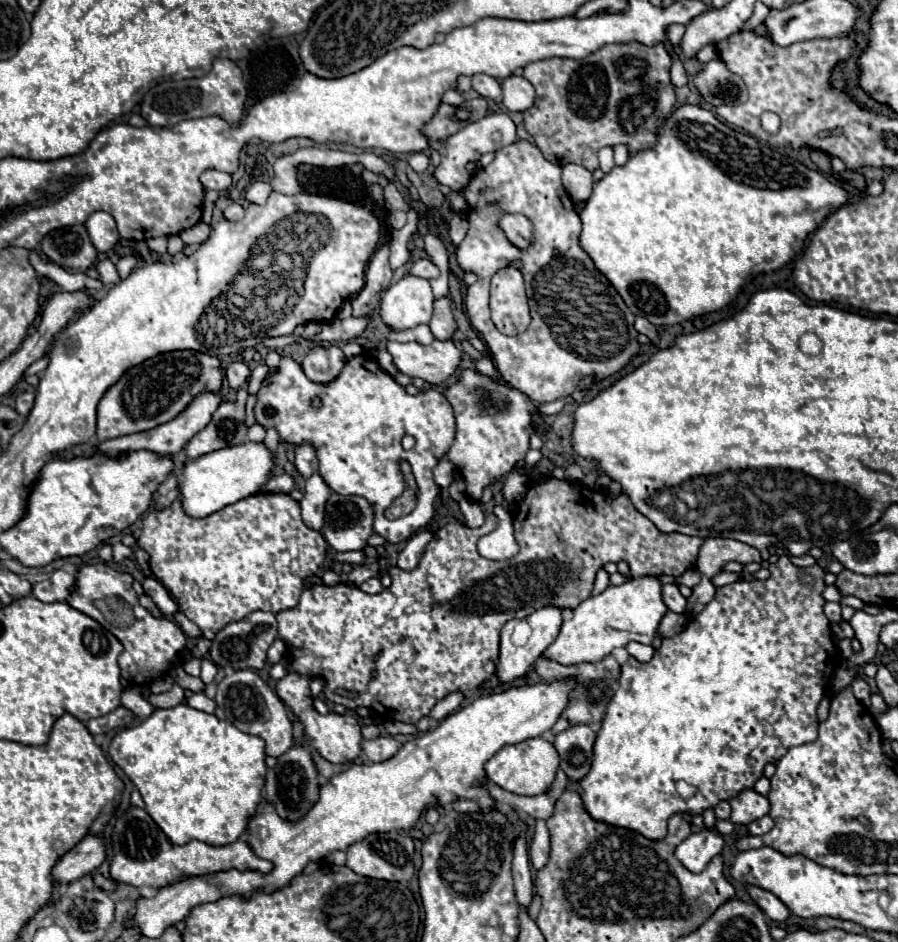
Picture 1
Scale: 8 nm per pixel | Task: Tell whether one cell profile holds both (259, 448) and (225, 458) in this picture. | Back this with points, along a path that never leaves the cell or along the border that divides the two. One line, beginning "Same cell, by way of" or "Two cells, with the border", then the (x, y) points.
Same cell, by way of (242, 457)

